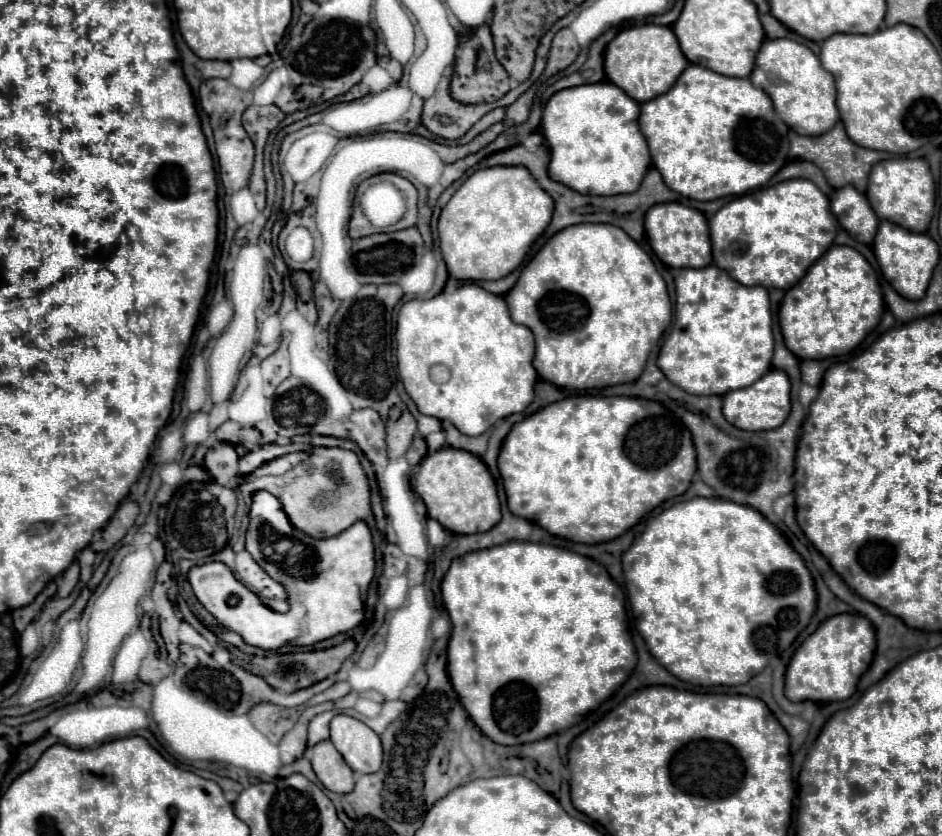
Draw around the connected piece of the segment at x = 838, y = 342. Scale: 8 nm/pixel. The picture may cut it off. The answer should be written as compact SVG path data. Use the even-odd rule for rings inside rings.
M832 246L818 262L814 262L814 266L810 266L806 276L786 292L778 318L784 342L794 356L798 356L800 360L824 360L854 350L876 328L882 312L884 312L882 292L878 286L876 272L868 264L868 260L850 246Z

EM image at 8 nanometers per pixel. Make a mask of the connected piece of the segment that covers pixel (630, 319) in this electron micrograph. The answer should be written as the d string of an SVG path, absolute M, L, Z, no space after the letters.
M578 224L578 226L568 226L566 230L560 230L558 234L554 234L538 250L538 254L522 268L522 274L520 274L518 282L514 284L514 288L504 298L506 298L512 320L530 328L534 338L536 338L534 368L536 368L538 376L542 380L546 380L546 382L550 382L558 388L566 388L566 390L590 390L590 388L606 388L606 386L614 386L614 384L634 382L642 374L650 350L662 338L664 330L668 328L668 324L672 320L672 304L670 304L670 298L668 298L666 282L658 274L652 258L622 228L612 226L612 224Z

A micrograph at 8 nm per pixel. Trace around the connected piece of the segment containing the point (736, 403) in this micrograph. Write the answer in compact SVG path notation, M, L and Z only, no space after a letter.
M770 370L758 382L746 386L742 390L732 390L732 392L724 394L722 400L724 400L722 414L732 426L736 426L740 430L750 430L750 432L772 430L772 428L778 428L790 412L790 380L788 380L786 372Z

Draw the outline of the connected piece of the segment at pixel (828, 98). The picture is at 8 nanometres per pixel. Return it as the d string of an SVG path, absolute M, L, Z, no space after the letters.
M788 38L766 40L762 50L758 50L750 82L770 94L776 114L802 136L824 134L838 122L834 78L822 68L818 56L814 56L814 52L804 44Z

